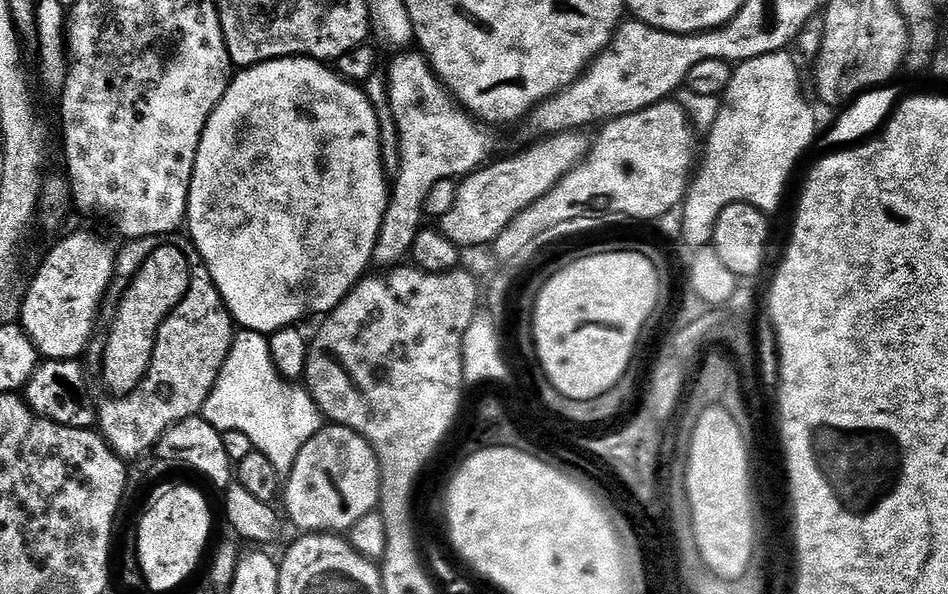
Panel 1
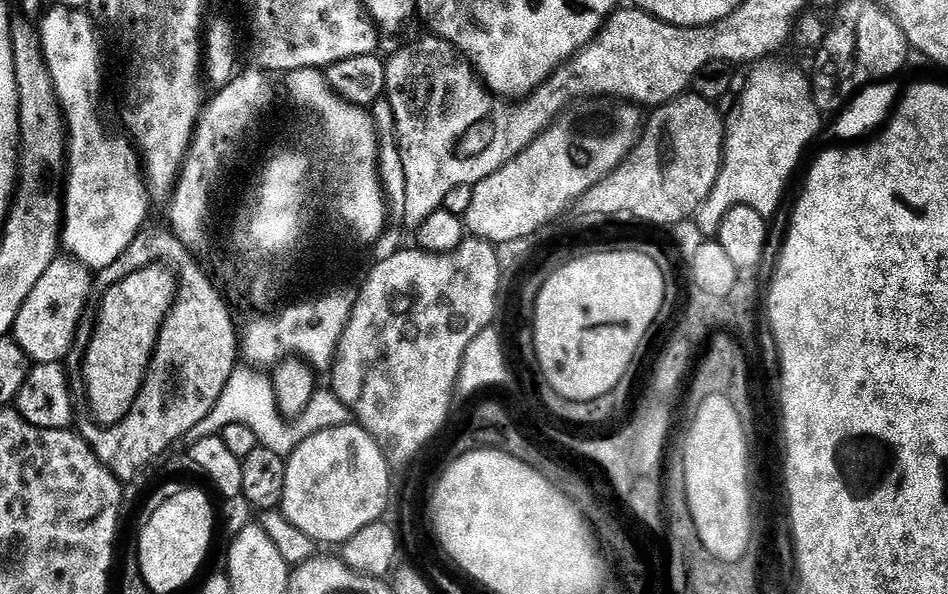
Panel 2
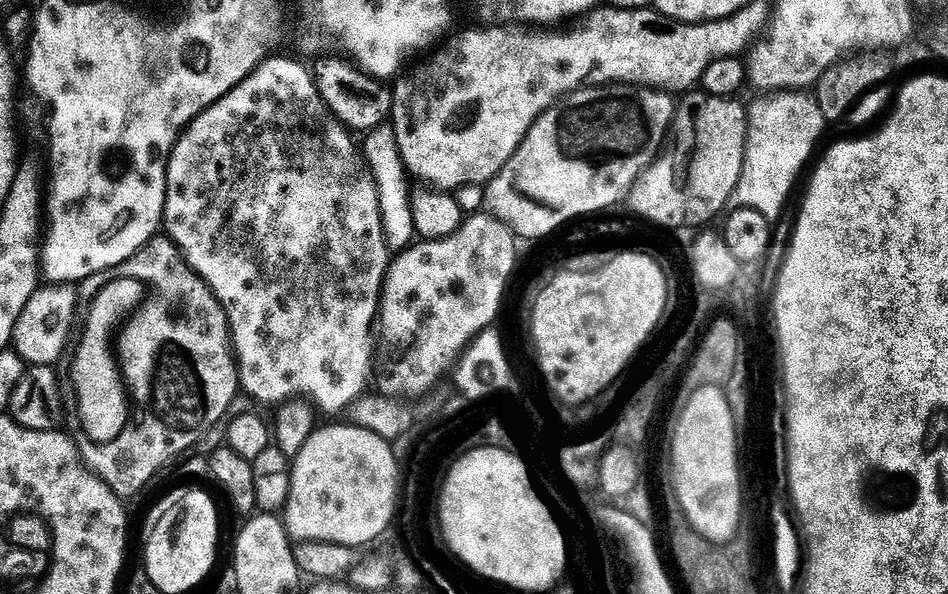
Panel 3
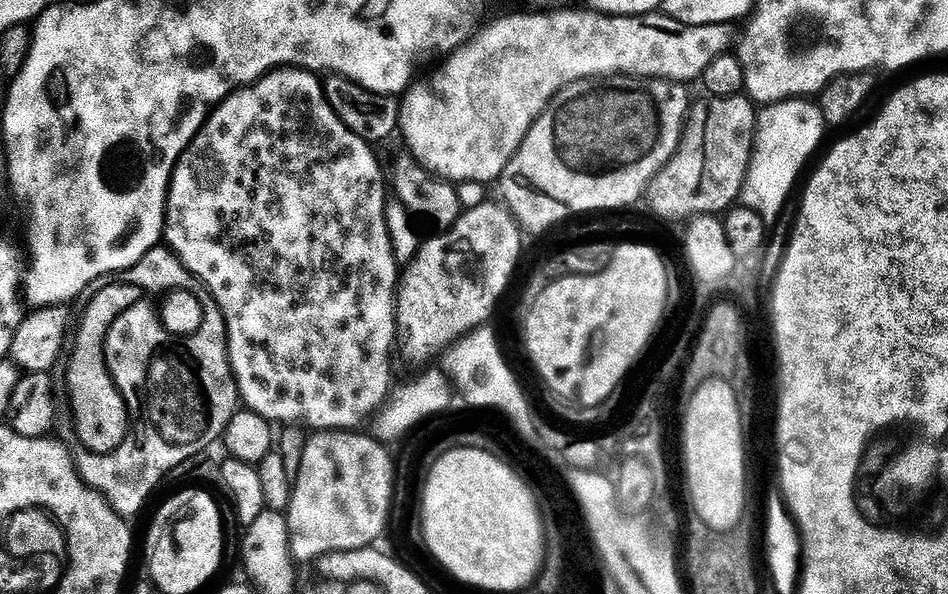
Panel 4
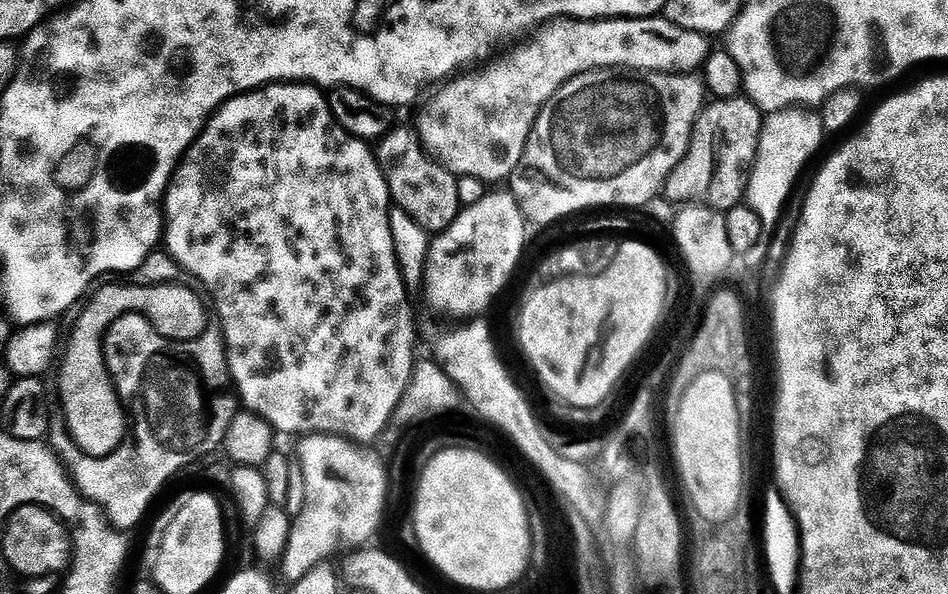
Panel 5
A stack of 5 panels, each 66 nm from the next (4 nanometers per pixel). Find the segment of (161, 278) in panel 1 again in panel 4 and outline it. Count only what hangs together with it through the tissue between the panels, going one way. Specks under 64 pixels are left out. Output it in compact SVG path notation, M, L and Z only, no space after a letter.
M127 282L102 287L90 300L74 340L70 360L66 363L68 383L73 392L78 424L77 434L84 437L92 448L111 449L117 444L124 431L124 409L110 382L108 364L105 361L105 338L109 328L120 316L130 312L130 308L140 297L137 286Z

